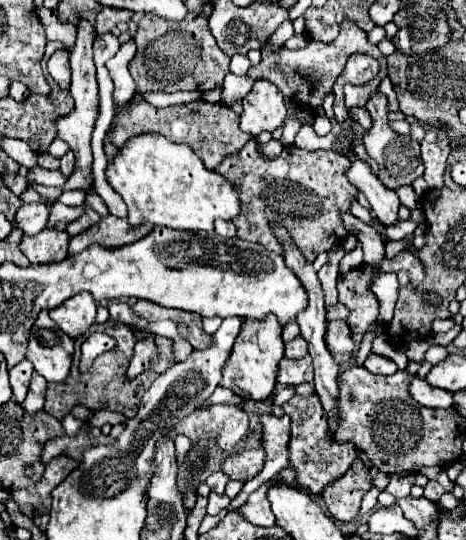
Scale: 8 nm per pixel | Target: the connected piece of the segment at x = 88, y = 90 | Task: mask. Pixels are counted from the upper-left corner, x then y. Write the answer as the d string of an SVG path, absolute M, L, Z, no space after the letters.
M80 20L77 24L78 34L76 46L70 52L70 66L72 66L72 88L70 88L70 96L76 102L76 108L58 118L56 122L56 130L58 130L58 138L64 140L76 154L76 168L72 172L72 176L68 178L68 182L62 187L53 188L38 185L31 182L30 186L45 199L57 200L64 191L74 190L74 188L88 188L92 186L92 148L90 148L90 136L92 136L92 128L98 116L98 82L96 82L96 66L92 62L92 42L94 42L94 28L87 20Z

